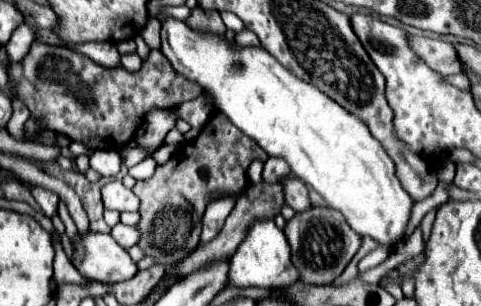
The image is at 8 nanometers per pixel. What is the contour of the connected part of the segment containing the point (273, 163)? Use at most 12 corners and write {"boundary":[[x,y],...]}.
{"boundary":[[269,156],[263,168],[265,182],[277,182],[289,174],[283,158]]}

